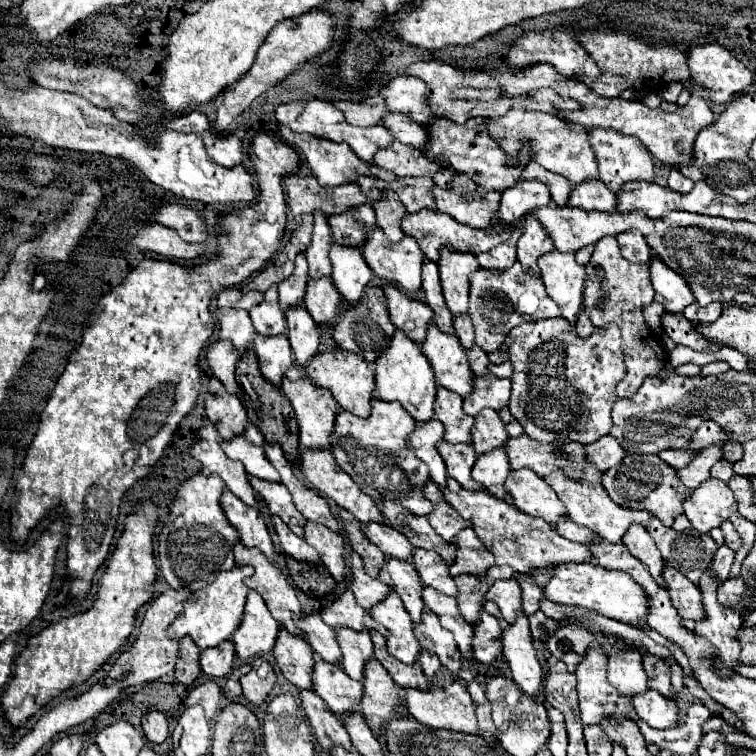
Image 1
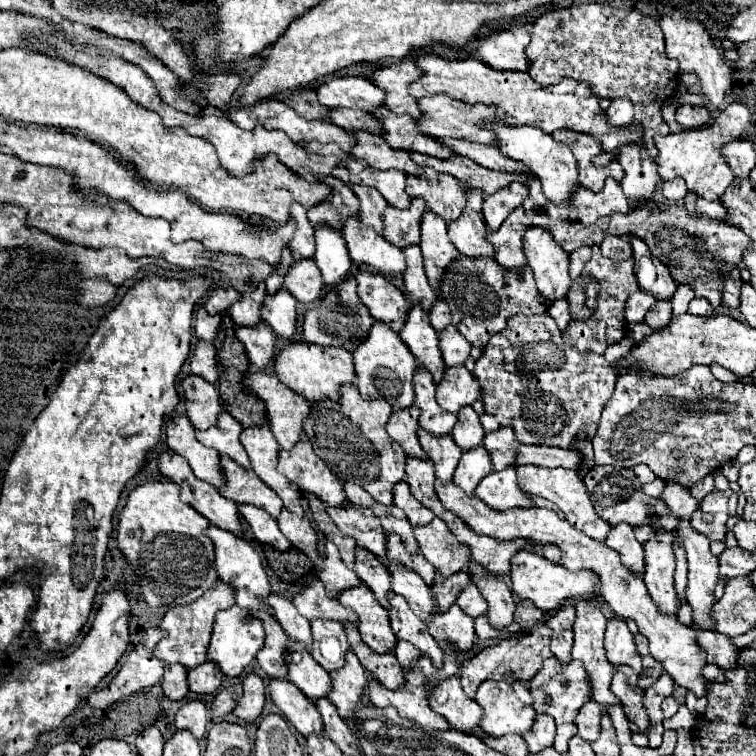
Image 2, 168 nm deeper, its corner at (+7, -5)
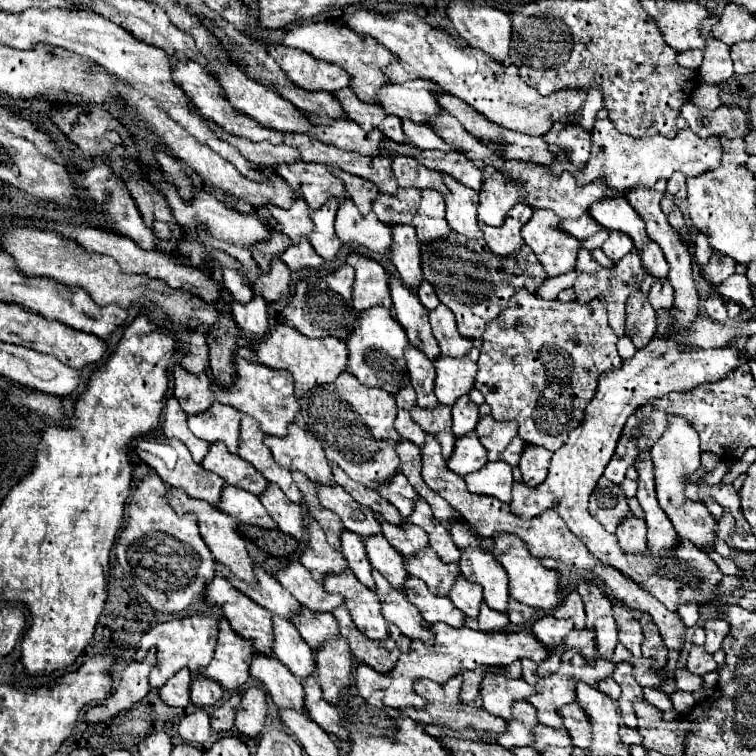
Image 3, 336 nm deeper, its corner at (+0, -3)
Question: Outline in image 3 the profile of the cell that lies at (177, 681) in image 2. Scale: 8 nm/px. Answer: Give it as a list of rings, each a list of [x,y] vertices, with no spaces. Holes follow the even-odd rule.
[[[180,669],[174,677],[170,677],[160,689],[160,697],[164,703],[172,707],[186,707],[190,703],[190,671]]]

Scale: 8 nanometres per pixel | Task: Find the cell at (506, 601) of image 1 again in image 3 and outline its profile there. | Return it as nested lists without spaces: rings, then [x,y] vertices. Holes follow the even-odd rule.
[[[460,577],[456,579],[452,591],[450,591],[450,601],[466,613],[466,617],[478,617],[480,605],[484,603],[484,589],[478,583],[470,583],[468,579]]]

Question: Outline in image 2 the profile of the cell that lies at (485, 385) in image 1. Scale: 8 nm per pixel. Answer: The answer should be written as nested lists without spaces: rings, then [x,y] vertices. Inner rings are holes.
[[[447,367],[443,373],[443,381],[437,383],[437,403],[451,411],[457,413],[465,405],[473,405],[475,399],[481,397],[481,387],[477,385],[475,377],[461,367]]]

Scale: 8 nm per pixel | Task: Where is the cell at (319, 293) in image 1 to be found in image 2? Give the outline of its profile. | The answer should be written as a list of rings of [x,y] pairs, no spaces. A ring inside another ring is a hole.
[[[313,259],[295,261],[285,273],[283,287],[301,303],[313,303],[323,295],[323,281],[321,271],[317,269]]]

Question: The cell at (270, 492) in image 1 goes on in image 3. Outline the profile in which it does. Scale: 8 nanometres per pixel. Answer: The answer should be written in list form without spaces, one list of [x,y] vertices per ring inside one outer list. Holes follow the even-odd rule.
[[[224,443],[210,445],[210,451],[202,467],[220,475],[226,481],[226,485],[240,487],[244,491],[254,493],[256,497],[260,497],[268,487],[268,481],[250,463],[244,463],[244,459],[240,459],[238,455],[232,455],[224,447]]]

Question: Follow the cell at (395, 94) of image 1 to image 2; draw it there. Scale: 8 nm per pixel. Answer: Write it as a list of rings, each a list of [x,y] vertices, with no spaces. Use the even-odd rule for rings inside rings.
[[[339,77],[327,79],[315,89],[319,101],[327,107],[359,107],[363,111],[373,111],[383,105],[383,89],[367,81],[365,77]]]

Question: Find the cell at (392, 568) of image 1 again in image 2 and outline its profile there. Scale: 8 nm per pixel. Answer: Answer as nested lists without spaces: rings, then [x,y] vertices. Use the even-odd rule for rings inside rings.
[[[357,547],[357,553],[355,553],[355,573],[373,591],[375,599],[385,609],[389,609],[387,593],[391,591],[391,575],[385,569],[385,565],[381,561],[377,561],[377,557],[373,553],[369,553],[367,549]]]

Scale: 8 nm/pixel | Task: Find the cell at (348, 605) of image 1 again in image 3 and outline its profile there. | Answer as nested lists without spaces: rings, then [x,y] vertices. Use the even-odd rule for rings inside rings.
[[[292,561],[286,569],[276,573],[276,579],[312,611],[334,611],[336,607],[344,605],[342,595],[330,595],[324,591],[324,587],[314,581],[312,573],[298,561]]]

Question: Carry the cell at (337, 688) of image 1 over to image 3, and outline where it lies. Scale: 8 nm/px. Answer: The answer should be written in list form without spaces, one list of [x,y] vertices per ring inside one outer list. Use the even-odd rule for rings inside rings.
[[[276,619],[274,621],[274,657],[278,657],[298,679],[306,679],[314,675],[316,671],[316,657],[314,651],[304,643],[298,629],[288,623],[288,619]]]

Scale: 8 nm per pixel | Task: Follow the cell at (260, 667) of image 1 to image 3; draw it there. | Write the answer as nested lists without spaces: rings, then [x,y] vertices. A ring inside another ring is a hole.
[[[250,687],[244,691],[242,697],[242,707],[236,713],[234,727],[248,737],[256,737],[266,721],[266,693],[260,687]]]

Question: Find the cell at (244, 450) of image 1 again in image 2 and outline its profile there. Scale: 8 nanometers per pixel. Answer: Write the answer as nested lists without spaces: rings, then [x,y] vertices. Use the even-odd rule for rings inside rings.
[[[223,411],[223,413],[217,415],[217,425],[213,429],[195,431],[195,437],[205,447],[213,447],[221,455],[229,455],[235,463],[239,463],[243,467],[251,467],[249,457],[247,457],[247,453],[245,453],[245,449],[241,447],[241,441],[239,441],[241,431],[243,431],[241,423],[235,417],[231,417],[229,413]]]

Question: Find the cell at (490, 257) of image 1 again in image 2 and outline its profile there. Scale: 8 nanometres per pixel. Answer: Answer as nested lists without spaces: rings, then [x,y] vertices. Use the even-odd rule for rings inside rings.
[[[469,189],[469,193],[465,195],[467,195],[465,211],[457,221],[447,223],[449,239],[457,247],[457,251],[467,257],[493,257],[493,245],[487,243],[485,239],[489,229],[481,217],[483,193]]]

